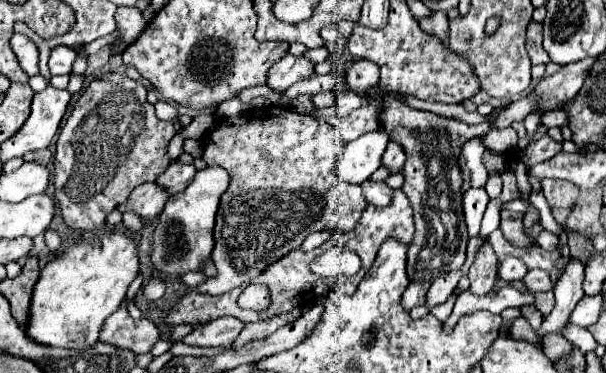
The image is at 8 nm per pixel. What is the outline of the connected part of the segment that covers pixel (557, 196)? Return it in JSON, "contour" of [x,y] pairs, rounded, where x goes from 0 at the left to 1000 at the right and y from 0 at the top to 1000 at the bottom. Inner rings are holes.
{"contour":[[[932,485],[932,501],[899,501],[896,517],[899,517],[899,534],[903,534],[909,566],[913,566],[916,592],[922,603],[929,603],[942,555],[946,555],[946,544],[955,528],[955,507],[946,491]]]}

